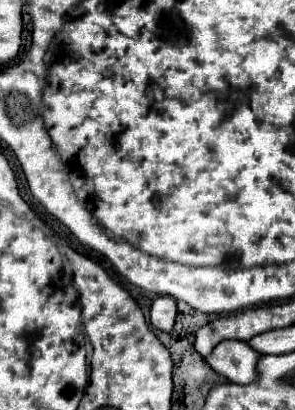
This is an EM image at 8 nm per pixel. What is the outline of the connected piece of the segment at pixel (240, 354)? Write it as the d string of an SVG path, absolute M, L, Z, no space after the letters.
M221 341L207 357L207 363L229 381L247 385L257 381L259 359L261 353L245 341Z

